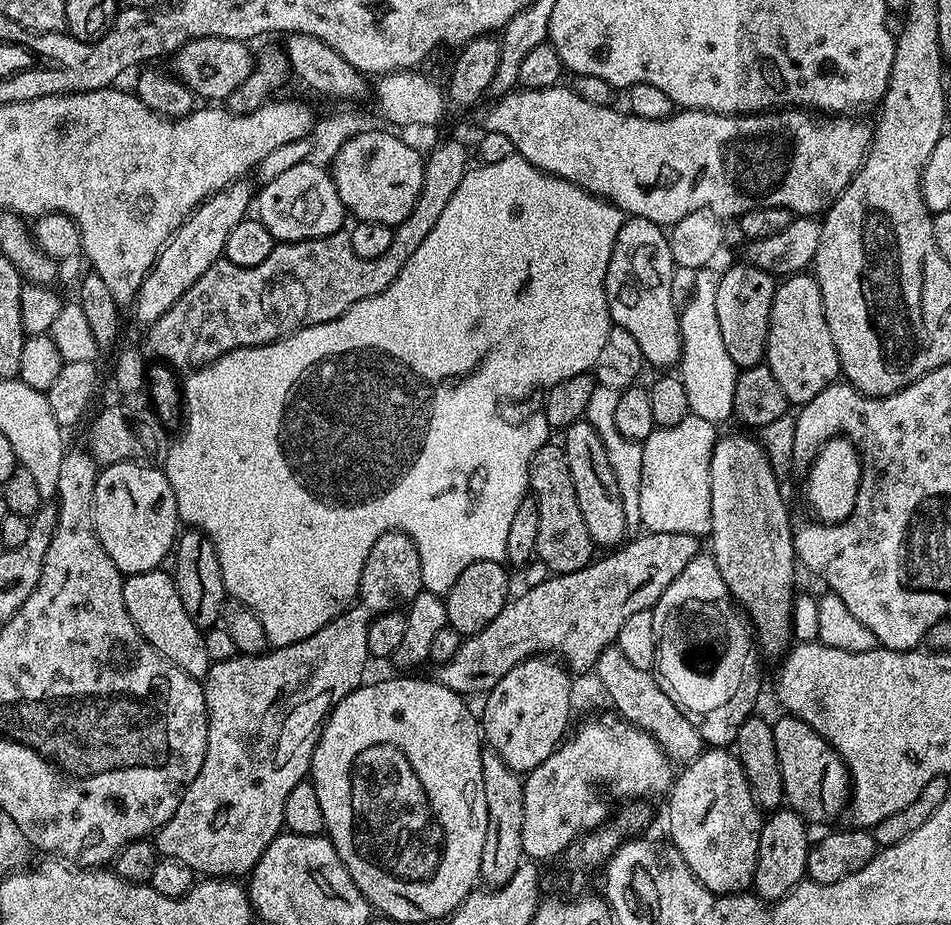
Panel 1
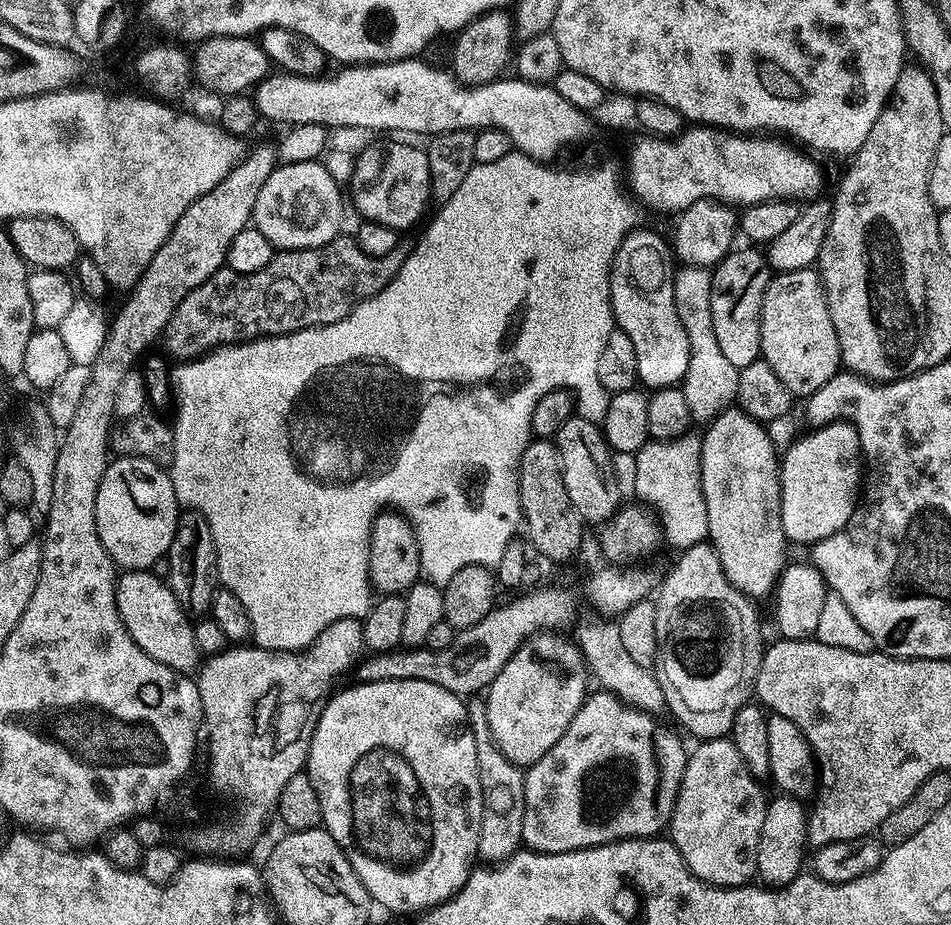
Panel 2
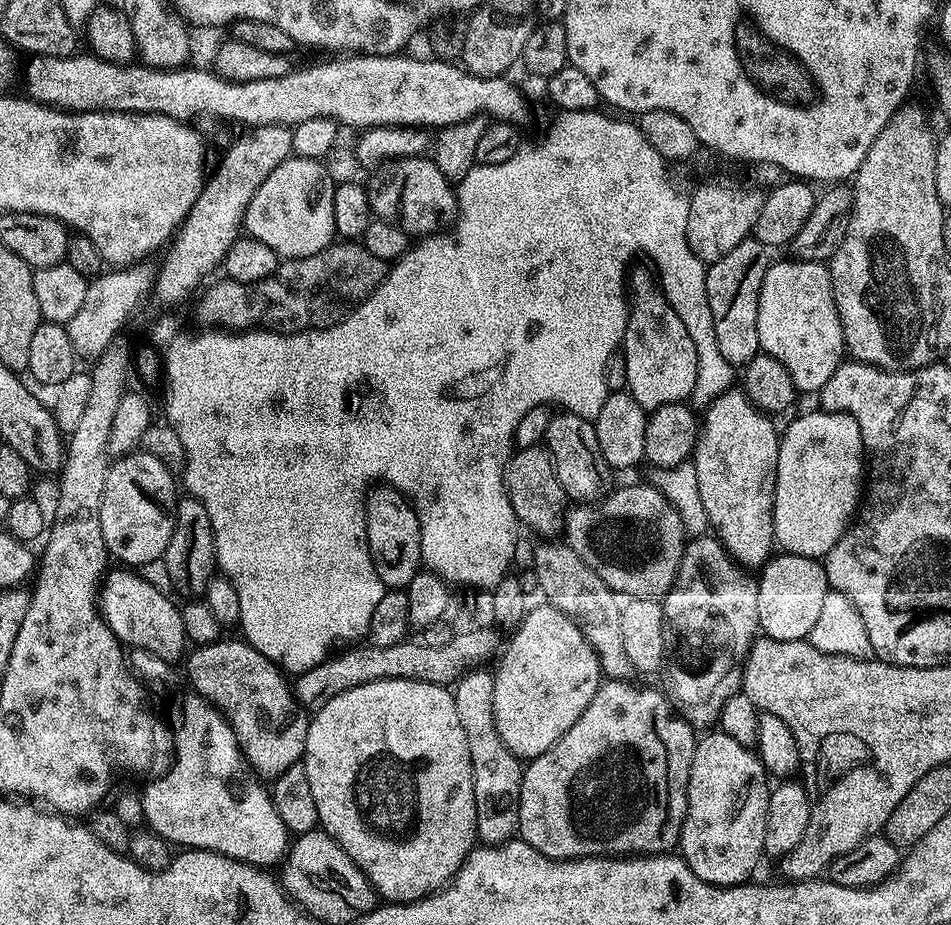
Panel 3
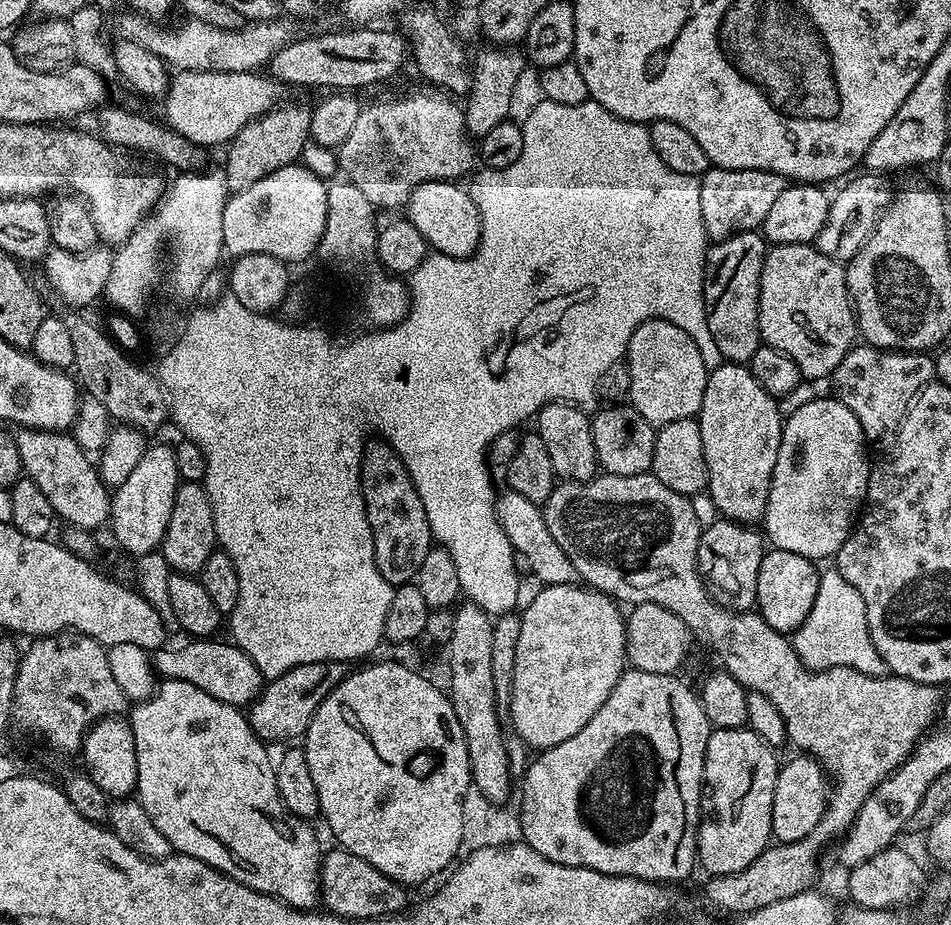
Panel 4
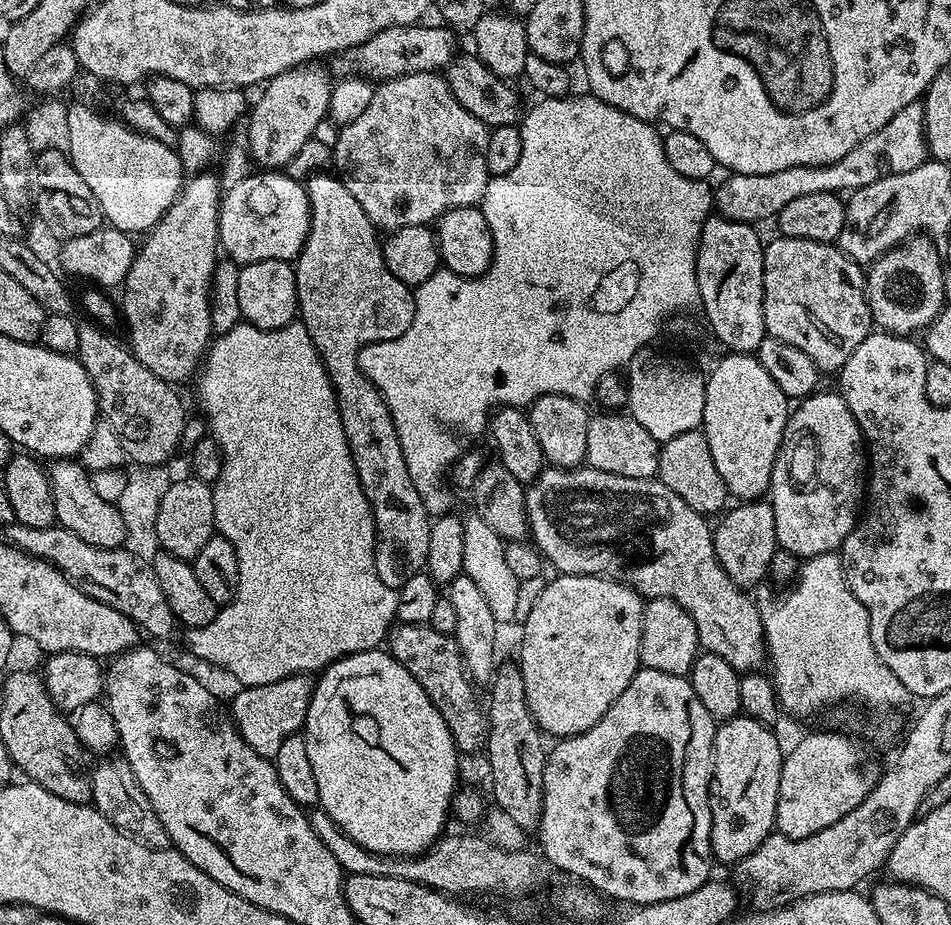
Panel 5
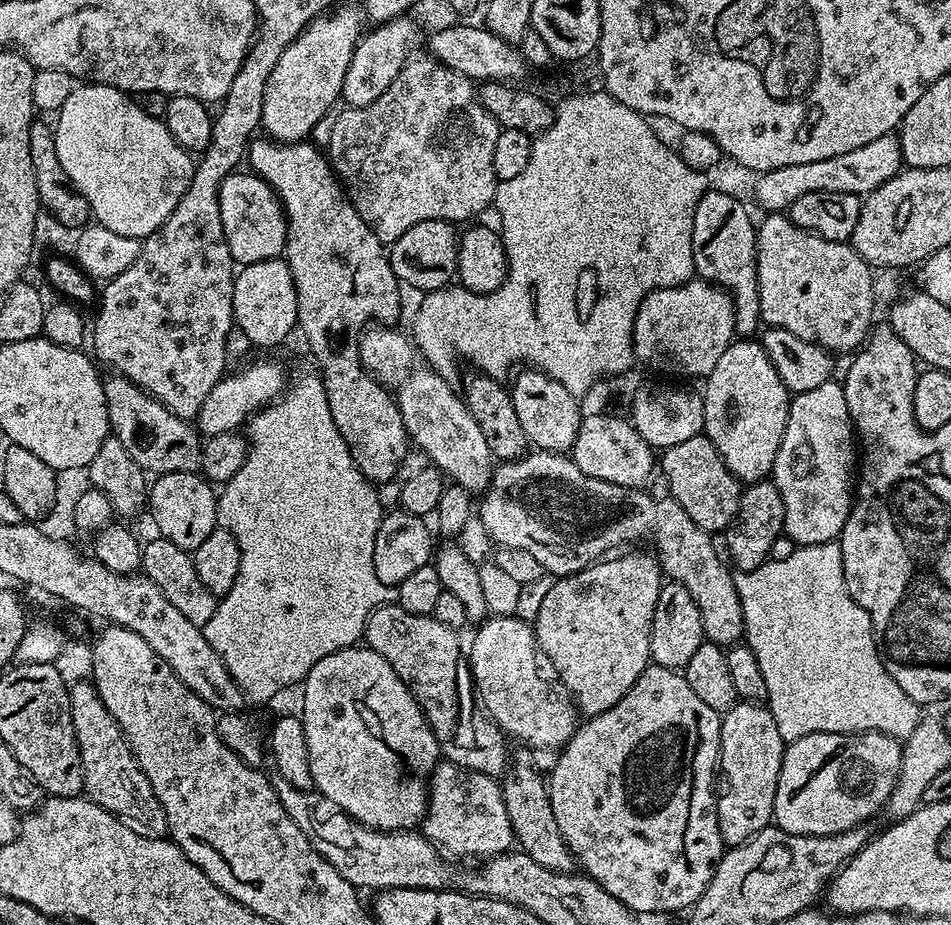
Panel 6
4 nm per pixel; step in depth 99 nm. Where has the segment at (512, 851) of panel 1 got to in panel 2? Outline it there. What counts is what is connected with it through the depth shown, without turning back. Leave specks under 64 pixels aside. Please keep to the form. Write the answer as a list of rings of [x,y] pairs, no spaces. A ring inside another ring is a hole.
[[[472,698],[466,704],[468,725],[472,728],[474,742],[478,750],[478,782],[482,786],[482,826],[478,834],[478,856],[484,862],[508,860],[521,851],[524,835],[522,818],[524,817],[524,774],[521,765],[510,762],[506,754],[492,737],[488,721],[488,706],[483,699]]]

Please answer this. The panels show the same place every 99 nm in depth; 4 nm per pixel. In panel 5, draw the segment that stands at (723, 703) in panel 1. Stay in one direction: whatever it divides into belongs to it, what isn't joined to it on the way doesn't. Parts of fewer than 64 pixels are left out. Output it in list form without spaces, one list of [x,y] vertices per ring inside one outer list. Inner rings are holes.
[[[764,498],[740,502],[735,506],[737,508],[729,507],[719,517],[721,520],[714,524],[714,554],[722,570],[726,570],[726,574],[739,588],[752,590],[763,576],[765,578],[769,575],[771,559],[778,549],[774,530],[774,510],[771,503]]]

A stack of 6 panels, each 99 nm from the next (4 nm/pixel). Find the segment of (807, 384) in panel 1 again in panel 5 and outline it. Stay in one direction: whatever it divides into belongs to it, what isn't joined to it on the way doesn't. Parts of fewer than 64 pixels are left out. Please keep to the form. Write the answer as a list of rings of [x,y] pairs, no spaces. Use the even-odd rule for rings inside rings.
[[[782,235],[775,239],[764,244],[764,331],[782,342],[790,342],[790,346],[798,346],[798,350],[804,351],[820,367],[821,373],[839,373],[846,358],[858,350],[858,342],[874,330],[865,269],[844,256],[835,243],[823,244]]]

